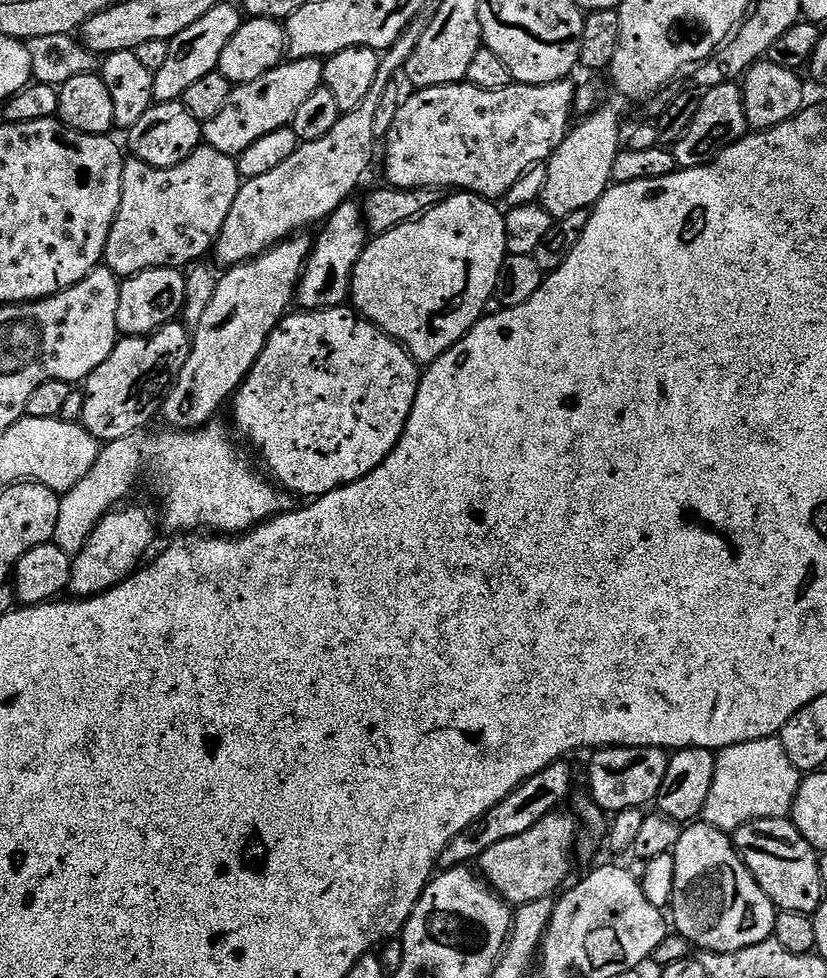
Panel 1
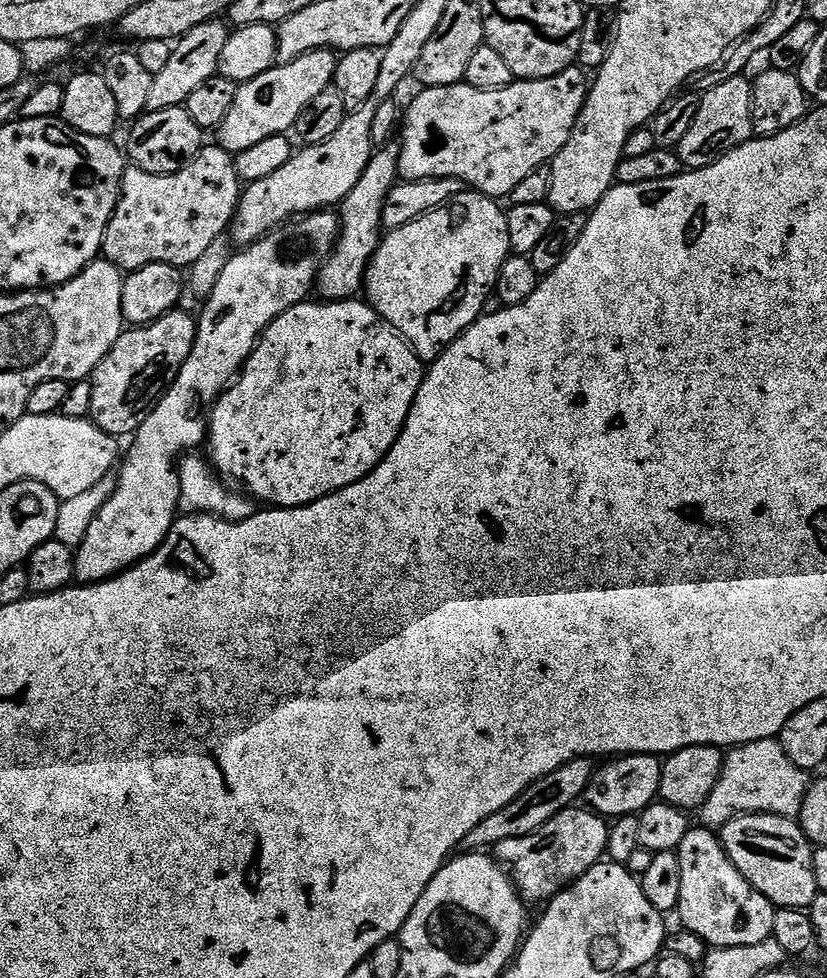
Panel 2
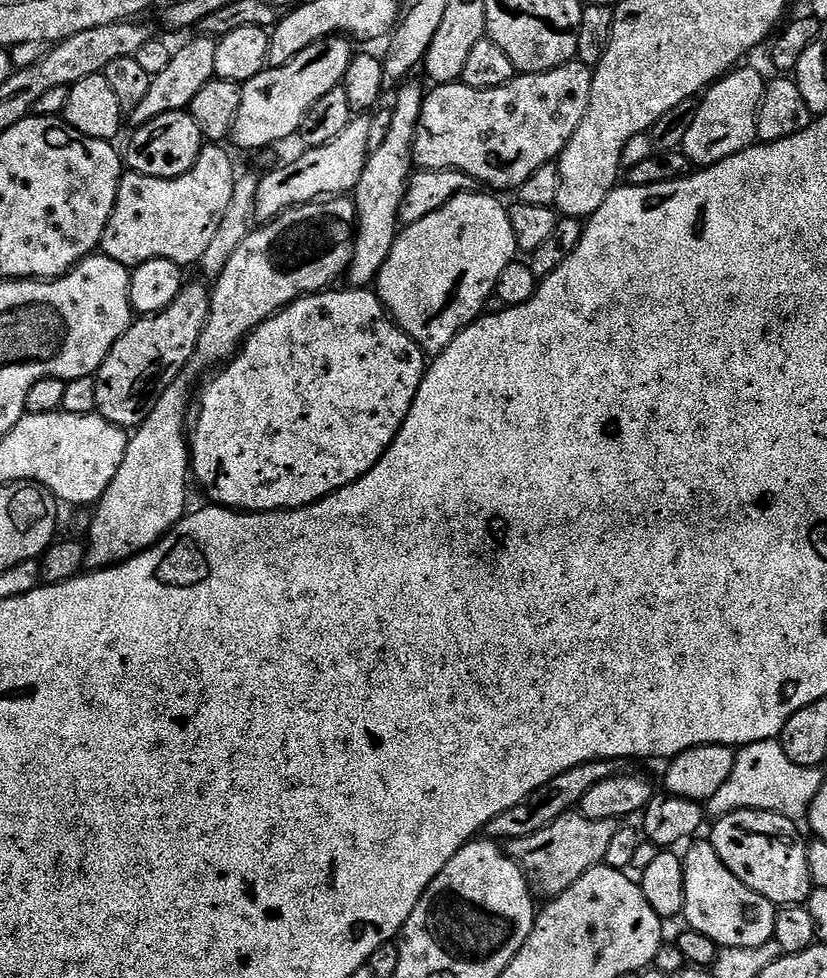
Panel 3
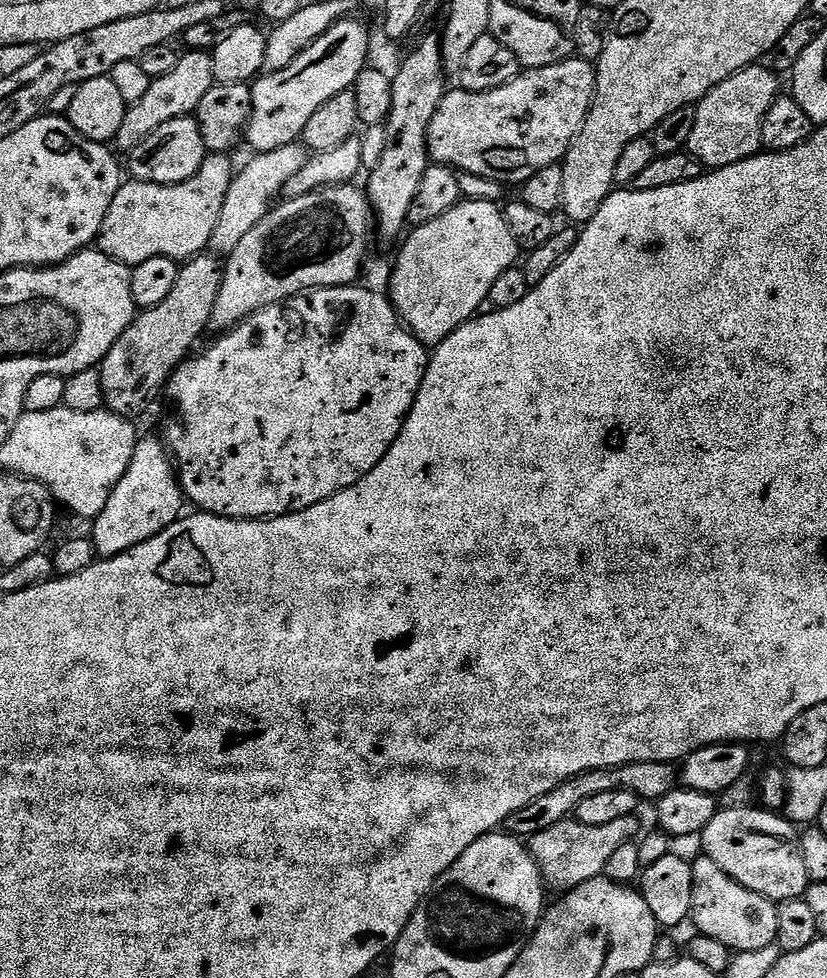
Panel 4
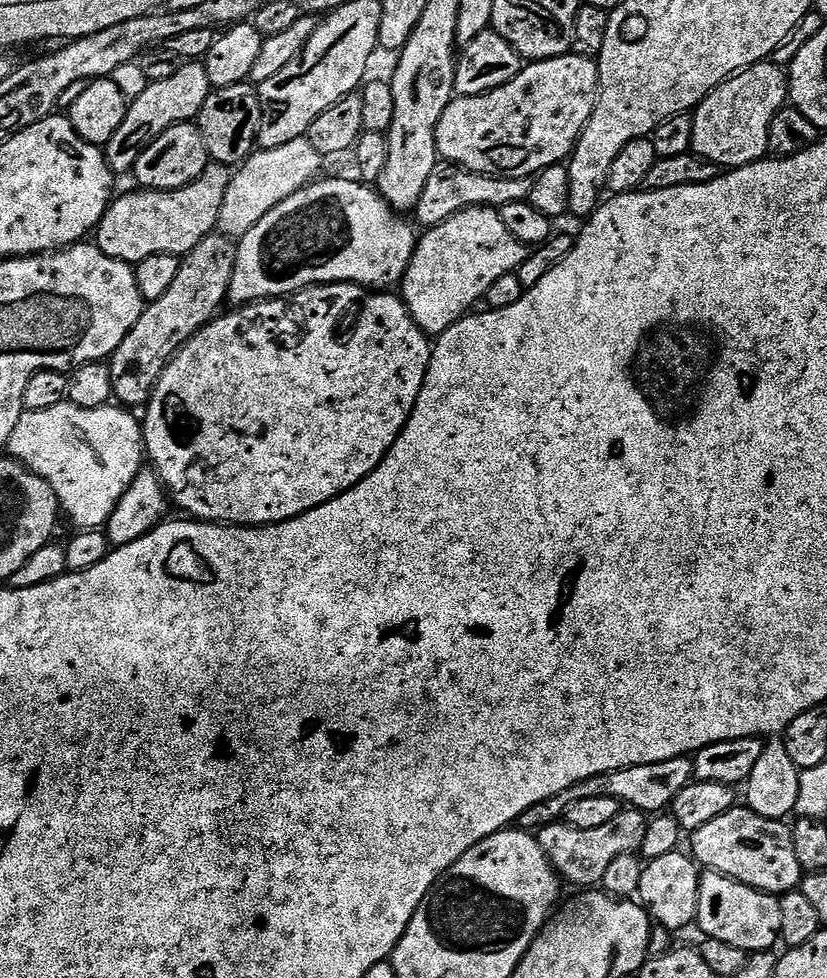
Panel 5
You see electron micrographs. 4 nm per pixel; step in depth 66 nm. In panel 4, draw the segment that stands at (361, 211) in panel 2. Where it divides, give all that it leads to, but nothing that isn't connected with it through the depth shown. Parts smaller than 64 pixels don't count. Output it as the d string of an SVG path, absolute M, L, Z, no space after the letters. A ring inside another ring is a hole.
M424 36L416 44L412 53L403 57L398 74L392 80L392 105L384 124L386 130L386 150L378 166L368 173L366 197L374 217L374 228L384 240L399 241L409 227L408 214L414 194L418 194L418 185L422 174L430 166L428 155L428 123L436 113L436 107L444 100L446 65L440 49L440 36Z

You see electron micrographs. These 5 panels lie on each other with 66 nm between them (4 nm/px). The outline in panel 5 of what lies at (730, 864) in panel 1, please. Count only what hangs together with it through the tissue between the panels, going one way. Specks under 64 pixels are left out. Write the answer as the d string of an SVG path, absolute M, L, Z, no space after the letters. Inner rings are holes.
M705 871L698 886L698 928L707 938L718 938L729 946L747 952L766 952L775 949L782 930L782 910L780 901L773 893L759 892L757 888L723 876L720 872Z

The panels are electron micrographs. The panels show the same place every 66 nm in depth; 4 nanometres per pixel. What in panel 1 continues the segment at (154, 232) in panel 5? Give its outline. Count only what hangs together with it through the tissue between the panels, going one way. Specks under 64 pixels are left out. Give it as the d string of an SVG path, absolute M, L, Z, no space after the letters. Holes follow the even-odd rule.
M207 146L196 148L186 162L169 168L155 168L135 158L125 159L122 198L106 242L103 263L116 277L127 278L151 268L183 269L195 265L207 252L209 255L216 247L222 226L226 226L226 217L230 215L230 206L234 206L234 198L238 198L242 175L236 164L239 163L233 157L222 154L222 150Z

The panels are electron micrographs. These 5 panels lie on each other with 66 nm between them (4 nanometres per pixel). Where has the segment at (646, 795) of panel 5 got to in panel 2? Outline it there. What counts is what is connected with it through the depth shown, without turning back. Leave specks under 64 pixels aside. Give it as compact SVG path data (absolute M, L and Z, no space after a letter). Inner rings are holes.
M579 756L577 760L566 762L566 766L538 778L538 782L522 790L522 794L518 794L518 798L514 798L510 806L502 806L502 810L490 814L490 818L482 818L482 822L478 822L478 826L474 826L470 834L466 834L463 851L484 852L495 849L496 844L506 842L506 838L522 838L526 834L534 834L542 826L546 826L546 822L550 822L554 814L573 807L583 797L596 770L597 765L589 757Z

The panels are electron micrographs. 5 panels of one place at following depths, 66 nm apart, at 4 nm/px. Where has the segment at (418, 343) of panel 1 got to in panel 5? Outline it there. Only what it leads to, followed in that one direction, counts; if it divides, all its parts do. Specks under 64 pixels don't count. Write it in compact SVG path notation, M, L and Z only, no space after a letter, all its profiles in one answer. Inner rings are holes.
M467 208L442 222L438 226L427 229L417 239L416 249L410 258L410 266L402 281L402 299L414 322L429 337L441 336L450 326L464 319L477 307L476 303L487 297L490 286L498 282L506 274L515 272L522 262L526 262L529 245L520 244L510 230L502 223L499 211L495 208Z

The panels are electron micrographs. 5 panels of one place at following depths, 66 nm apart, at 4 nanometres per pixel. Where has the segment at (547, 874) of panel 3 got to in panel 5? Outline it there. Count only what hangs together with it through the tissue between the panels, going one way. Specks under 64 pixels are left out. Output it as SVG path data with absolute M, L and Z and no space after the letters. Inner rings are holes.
M628 806L619 812L606 826L598 826L594 830L578 830L566 822L547 824L539 829L538 839L546 858L552 863L561 881L577 884L577 889L588 890L600 886L603 874L609 869L610 862L619 855L639 853L642 838L646 835L648 820L645 813Z

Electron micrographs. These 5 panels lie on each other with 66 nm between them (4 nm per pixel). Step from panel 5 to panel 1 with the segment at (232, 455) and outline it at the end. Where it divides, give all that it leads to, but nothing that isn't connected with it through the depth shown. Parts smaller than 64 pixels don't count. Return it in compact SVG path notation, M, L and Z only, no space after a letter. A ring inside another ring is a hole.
M341 306L338 308L324 308L320 312L296 310L291 314L285 315L280 325L270 334L262 354L258 354L258 362L254 362L250 374L245 378L240 389L236 391L236 395L231 401L230 409L232 408L232 416L236 419L237 430L250 443L256 444L261 458L264 459L265 466L269 468L267 471L274 477L275 483L287 489L293 497L295 497L294 495L304 495L308 496L307 498L315 498L330 494L347 484L358 482L366 474L373 472L391 454L394 446L399 442L406 430L406 422L412 413L421 375L421 369L416 361L412 359L410 353L397 340L385 334L378 326L374 326L366 317L361 316L355 308Z

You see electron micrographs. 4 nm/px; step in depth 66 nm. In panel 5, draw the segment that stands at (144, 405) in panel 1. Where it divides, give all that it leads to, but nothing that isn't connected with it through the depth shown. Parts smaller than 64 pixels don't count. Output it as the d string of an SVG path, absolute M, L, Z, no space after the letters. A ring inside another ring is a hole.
M219 234L202 238L194 250L183 256L178 274L166 294L145 307L142 318L134 322L134 330L122 338L122 346L118 346L118 350L114 350L110 357L108 369L112 375L112 395L121 405L147 405L162 370L172 361L176 351L196 332L216 319L221 311L220 303L228 300L235 261L236 244L233 237Z

